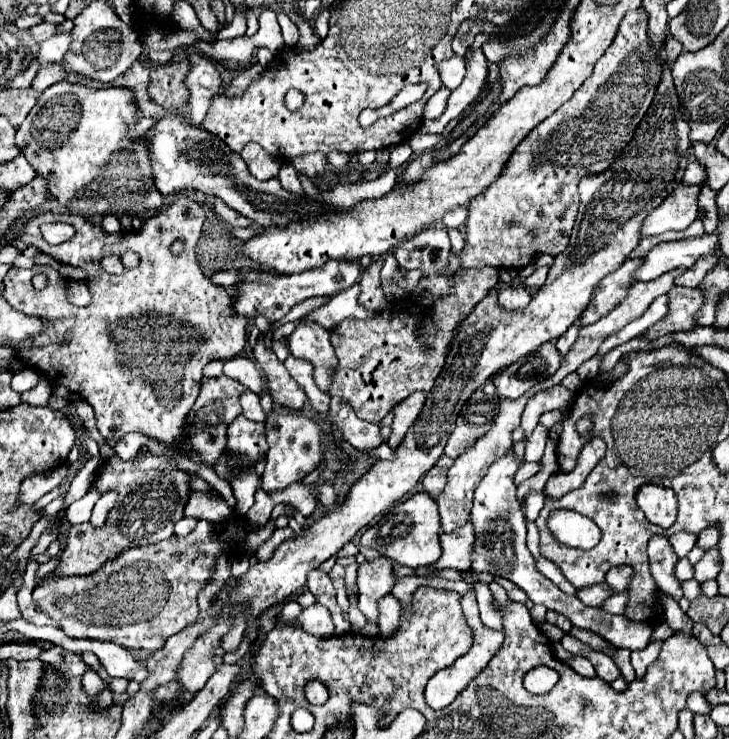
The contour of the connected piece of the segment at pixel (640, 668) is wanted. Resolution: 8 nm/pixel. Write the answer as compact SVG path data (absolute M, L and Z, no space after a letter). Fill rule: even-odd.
M657 641L657 643L649 643L645 651L631 653L631 665L633 665L637 677L643 677L645 671L647 671L647 665L657 659L657 655L659 655L659 651L661 651L661 645L663 645L663 643L659 643L659 641Z

